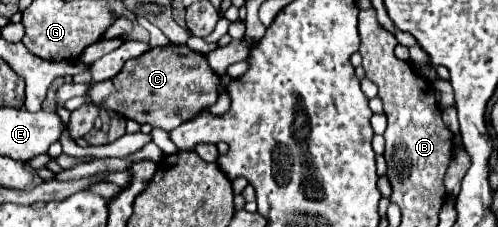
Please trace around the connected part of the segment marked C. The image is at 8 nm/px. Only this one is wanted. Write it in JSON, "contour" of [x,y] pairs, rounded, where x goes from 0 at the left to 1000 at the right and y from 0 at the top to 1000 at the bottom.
{"contour":[[[337,194],[257,264],[237,335],[185,370],[177,423],[189,458],[213,467],[277,546],[345,581],[438,441],[438,326],[418,291],[410,238],[378,203]]]}

